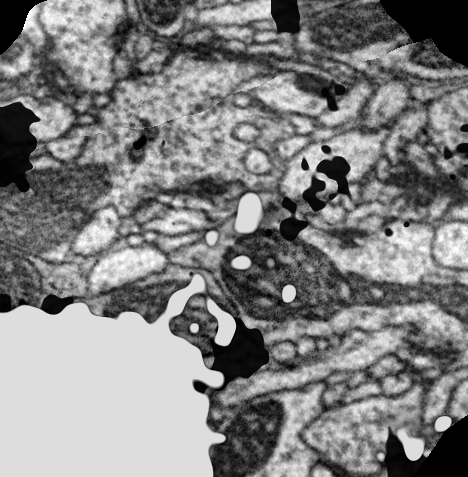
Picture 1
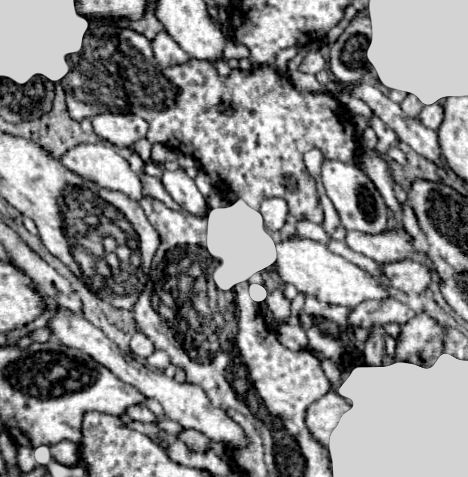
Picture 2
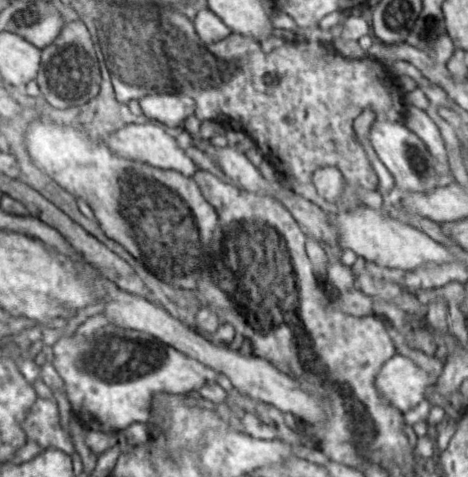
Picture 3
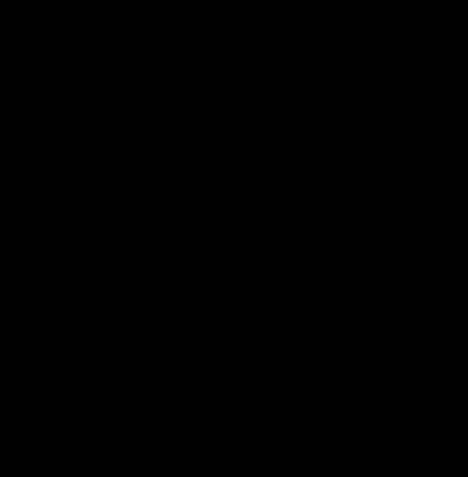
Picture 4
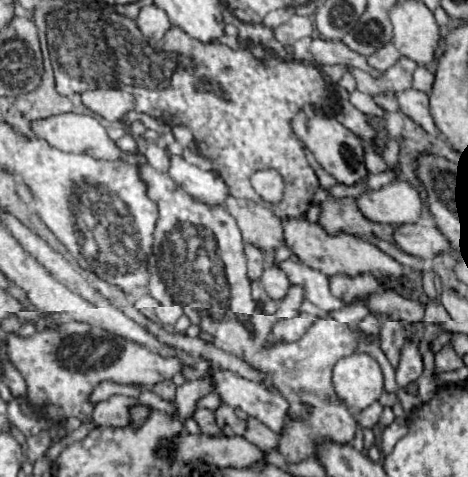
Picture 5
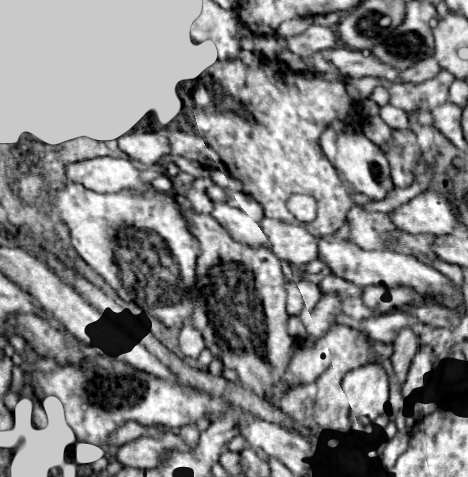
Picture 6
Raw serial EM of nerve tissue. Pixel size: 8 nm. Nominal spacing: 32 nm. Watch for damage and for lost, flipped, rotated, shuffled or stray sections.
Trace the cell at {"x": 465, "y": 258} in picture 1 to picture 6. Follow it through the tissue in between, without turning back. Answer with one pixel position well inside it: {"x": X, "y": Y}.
{"x": 365, "y": 392}

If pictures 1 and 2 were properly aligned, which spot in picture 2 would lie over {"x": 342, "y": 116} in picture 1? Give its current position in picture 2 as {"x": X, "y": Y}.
{"x": 361, "y": 249}

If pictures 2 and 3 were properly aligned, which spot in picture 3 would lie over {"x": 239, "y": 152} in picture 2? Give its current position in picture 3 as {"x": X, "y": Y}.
{"x": 288, "y": 122}

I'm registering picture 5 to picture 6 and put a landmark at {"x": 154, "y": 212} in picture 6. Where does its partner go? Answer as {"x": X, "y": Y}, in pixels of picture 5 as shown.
{"x": 117, "y": 175}

